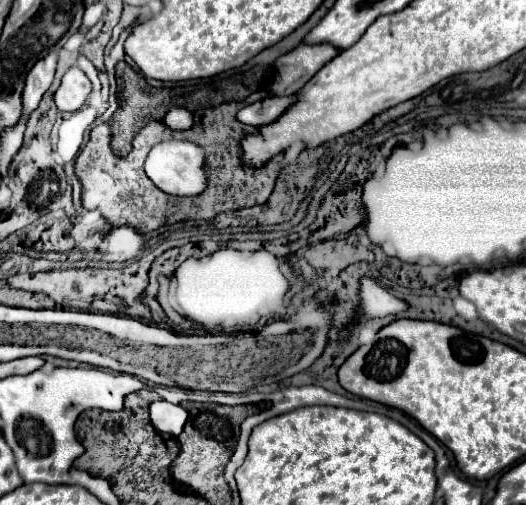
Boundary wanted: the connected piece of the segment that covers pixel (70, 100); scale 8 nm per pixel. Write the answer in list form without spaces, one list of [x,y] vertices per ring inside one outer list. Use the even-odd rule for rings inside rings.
[[[72,66],[64,78],[62,84],[58,88],[58,92],[54,94],[56,106],[60,112],[76,112],[84,106],[88,94],[92,90],[92,82],[88,80],[88,76],[78,68]]]

